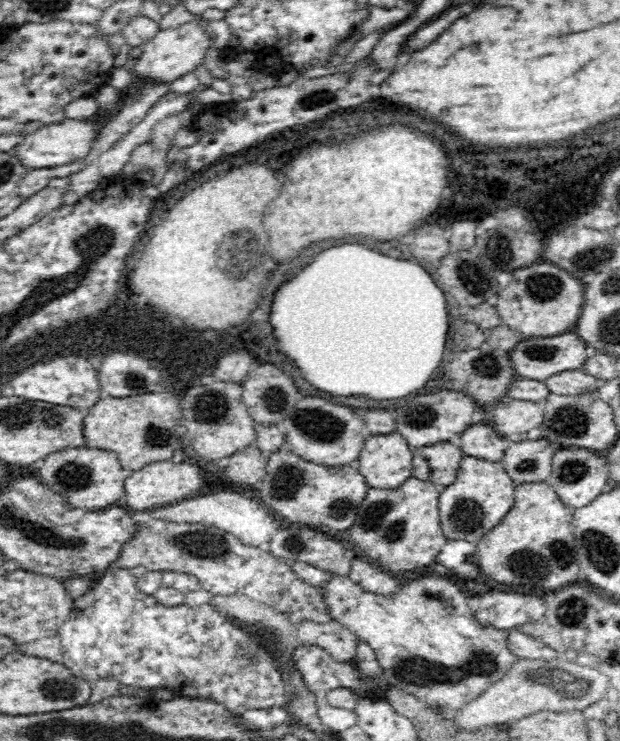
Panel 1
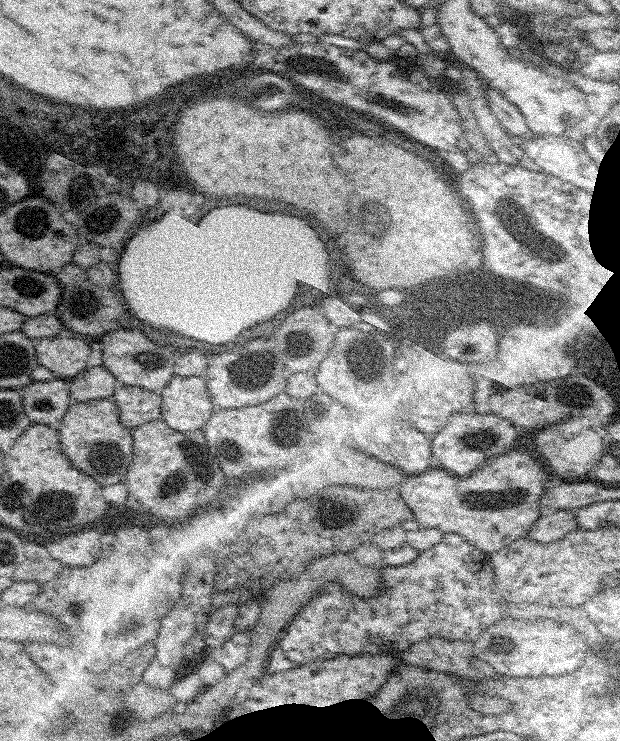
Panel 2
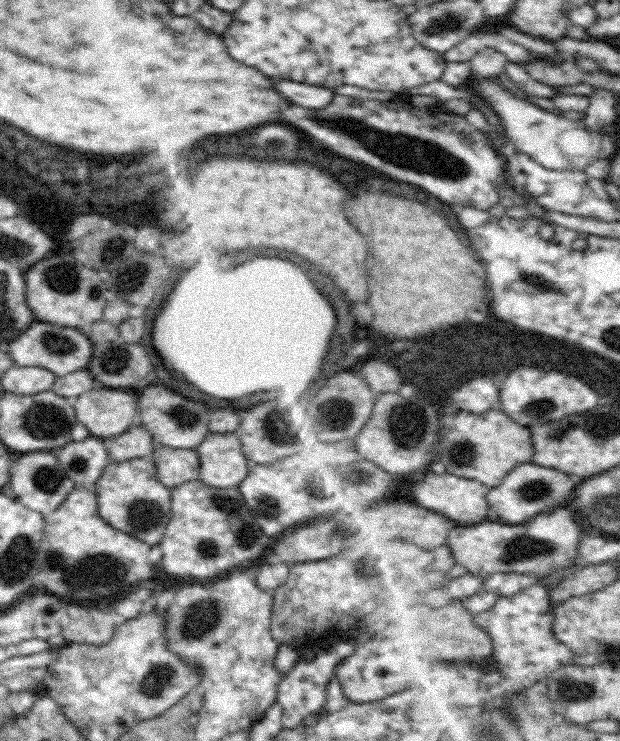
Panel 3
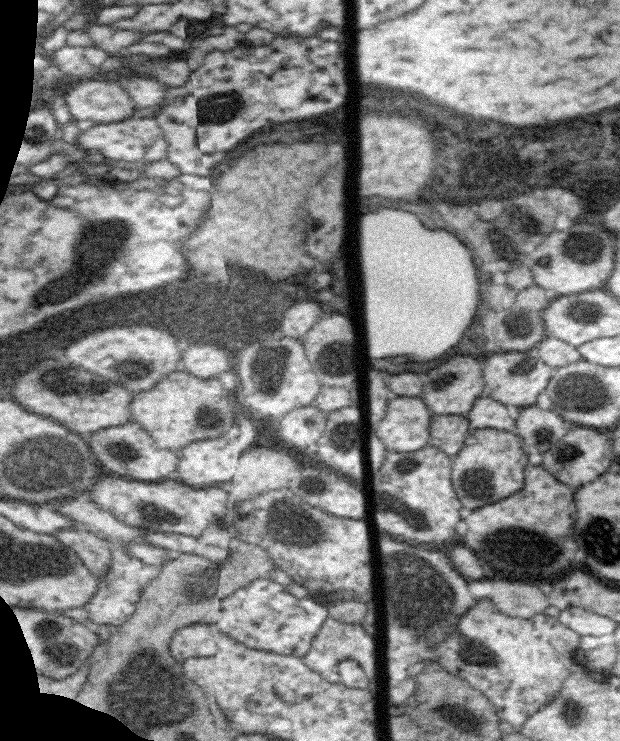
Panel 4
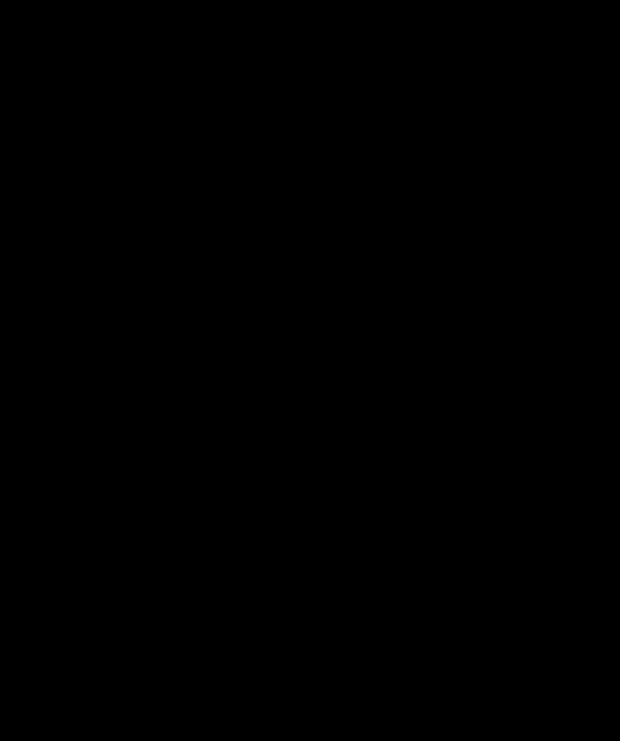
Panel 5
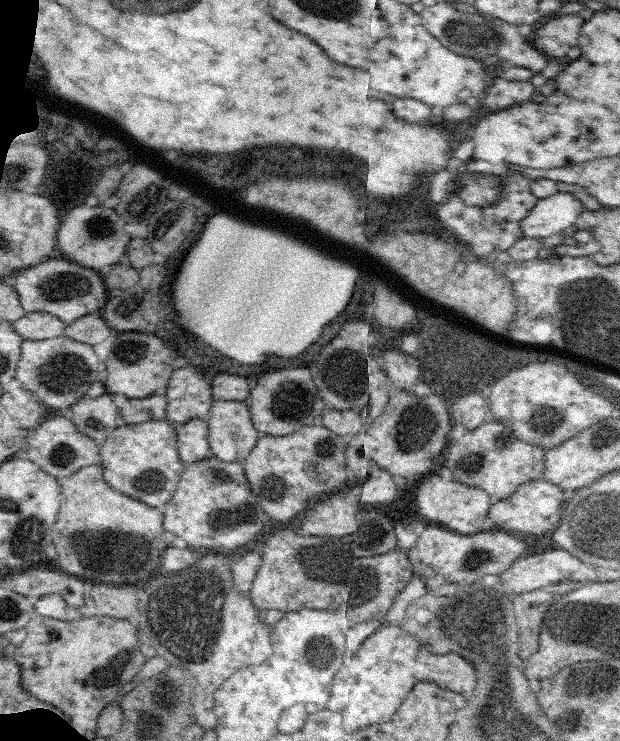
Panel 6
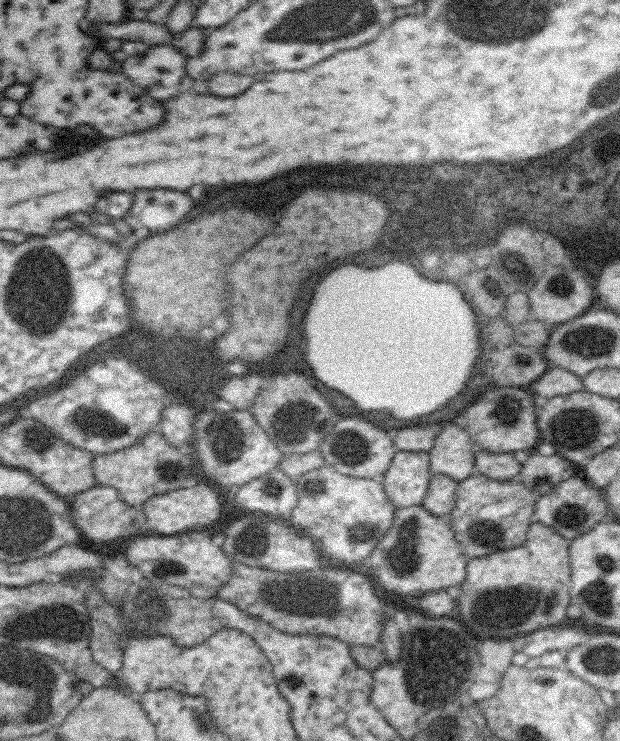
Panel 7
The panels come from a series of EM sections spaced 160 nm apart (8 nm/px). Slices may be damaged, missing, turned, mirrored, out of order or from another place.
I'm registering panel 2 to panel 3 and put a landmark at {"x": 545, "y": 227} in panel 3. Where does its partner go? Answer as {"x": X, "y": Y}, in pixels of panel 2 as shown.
{"x": 534, "y": 184}

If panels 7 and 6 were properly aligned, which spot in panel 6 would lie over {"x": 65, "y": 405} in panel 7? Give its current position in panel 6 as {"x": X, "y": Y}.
{"x": 574, "y": 407}

